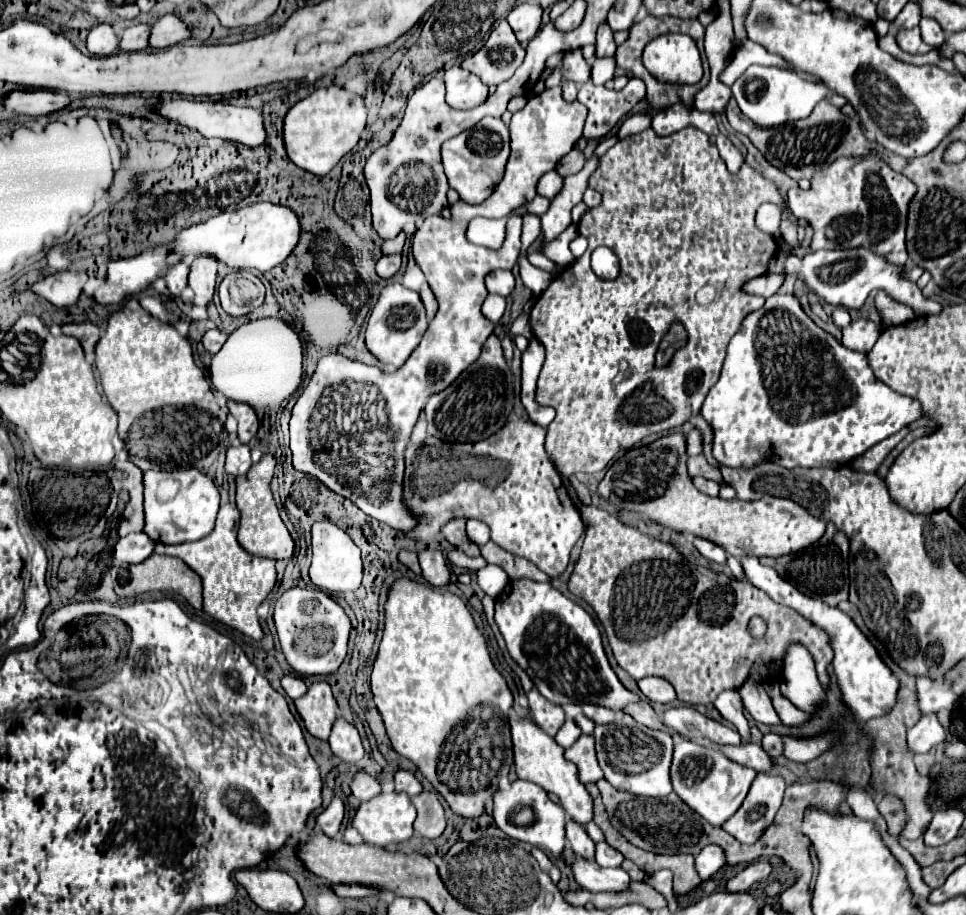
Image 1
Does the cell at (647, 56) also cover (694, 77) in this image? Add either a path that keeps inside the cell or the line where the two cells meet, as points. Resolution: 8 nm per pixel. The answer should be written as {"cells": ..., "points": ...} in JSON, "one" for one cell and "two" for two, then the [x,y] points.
{"cells":"one","points":[[668,71],[677,69]]}

